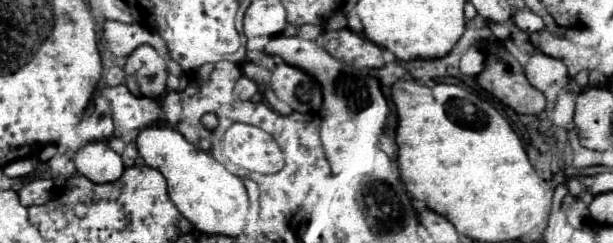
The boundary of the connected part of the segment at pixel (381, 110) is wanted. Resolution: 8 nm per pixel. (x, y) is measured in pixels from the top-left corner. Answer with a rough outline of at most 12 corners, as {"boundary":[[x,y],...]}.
{"boundary":[[314,40],[264,50],[322,88],[332,174],[370,174],[390,116],[380,80]]}

